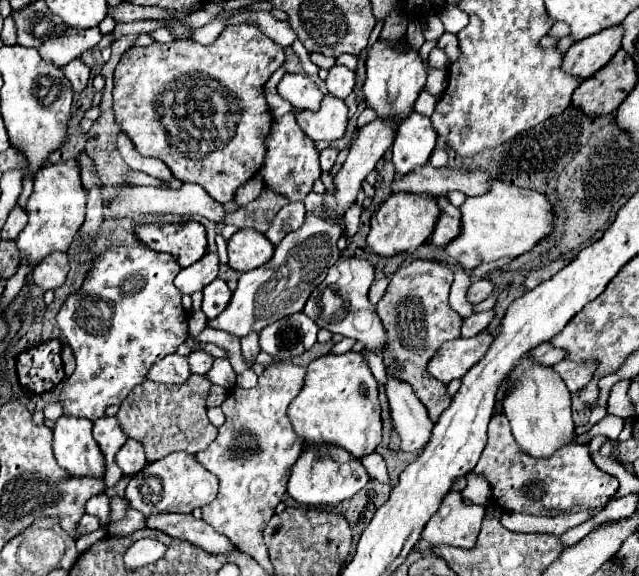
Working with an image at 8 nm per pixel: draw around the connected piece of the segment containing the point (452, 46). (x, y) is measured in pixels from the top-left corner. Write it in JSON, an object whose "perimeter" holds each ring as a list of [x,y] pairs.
{"perimeter":[[[443,34],[441,38],[439,38],[439,44],[437,44],[447,56],[449,56],[449,60],[455,60],[457,56],[459,56],[459,44],[457,44],[457,36],[455,34]]]}

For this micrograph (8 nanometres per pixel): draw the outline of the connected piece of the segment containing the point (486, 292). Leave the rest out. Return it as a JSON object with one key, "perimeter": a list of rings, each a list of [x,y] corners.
{"perimeter":[[[477,278],[477,280],[473,280],[473,284],[471,284],[469,292],[467,292],[467,300],[471,304],[479,304],[485,298],[489,298],[491,292],[493,292],[493,282],[487,280],[487,278]]]}

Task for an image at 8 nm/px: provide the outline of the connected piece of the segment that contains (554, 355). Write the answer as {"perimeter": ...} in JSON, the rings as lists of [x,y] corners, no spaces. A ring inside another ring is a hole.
{"perimeter":[[[543,342],[537,348],[533,348],[531,358],[535,358],[541,364],[551,364],[553,366],[553,364],[565,360],[567,358],[567,352],[563,348],[553,348],[551,342]]]}

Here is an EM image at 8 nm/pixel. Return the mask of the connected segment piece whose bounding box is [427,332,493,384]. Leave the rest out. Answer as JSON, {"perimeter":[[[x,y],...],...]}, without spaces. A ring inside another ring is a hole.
{"perimeter":[[[479,332],[471,338],[459,338],[449,344],[443,344],[443,348],[437,350],[437,356],[429,362],[429,374],[445,384],[449,384],[455,378],[463,378],[471,366],[475,366],[489,346],[493,344],[493,336],[489,332]]]}

